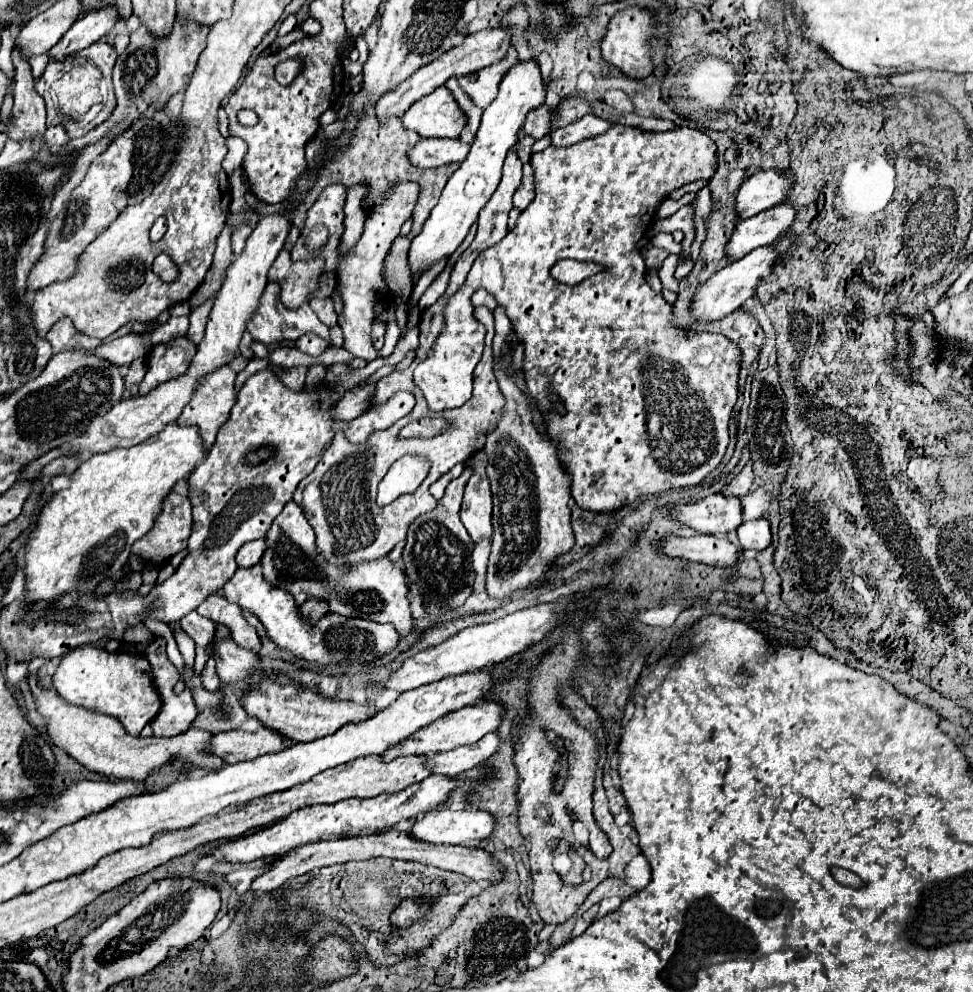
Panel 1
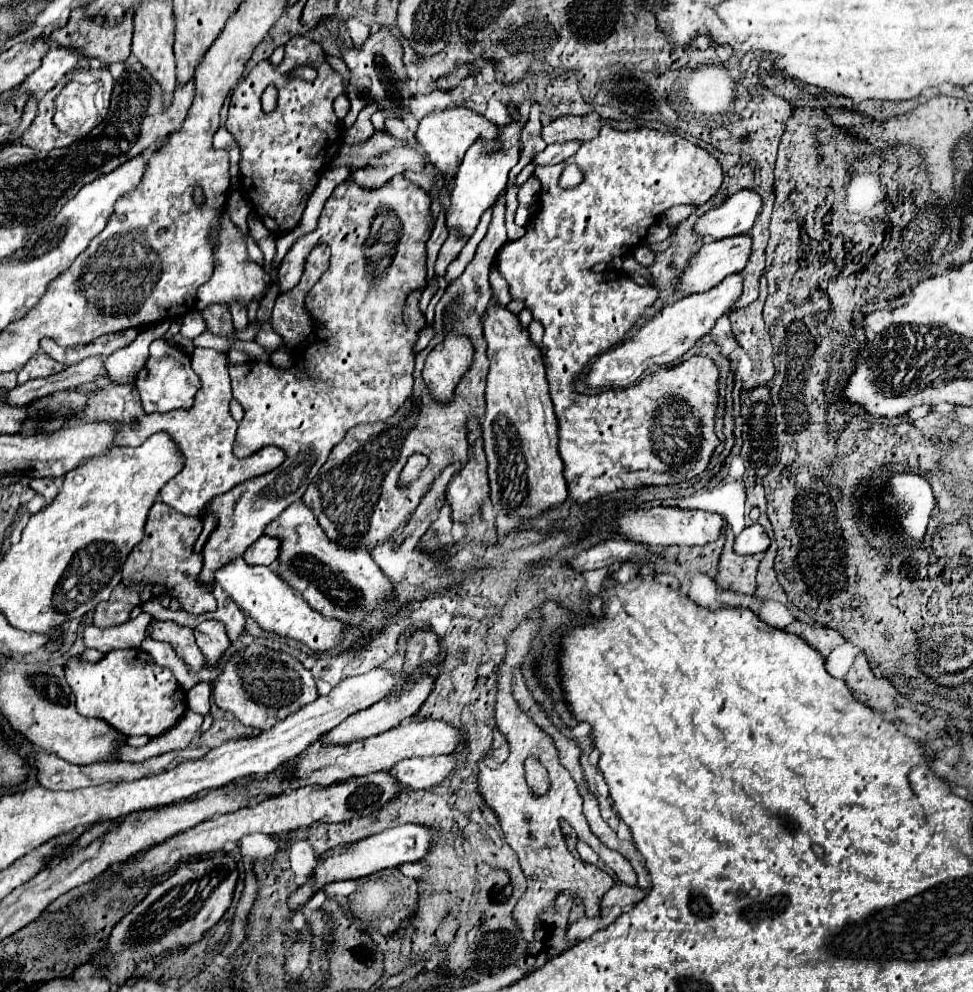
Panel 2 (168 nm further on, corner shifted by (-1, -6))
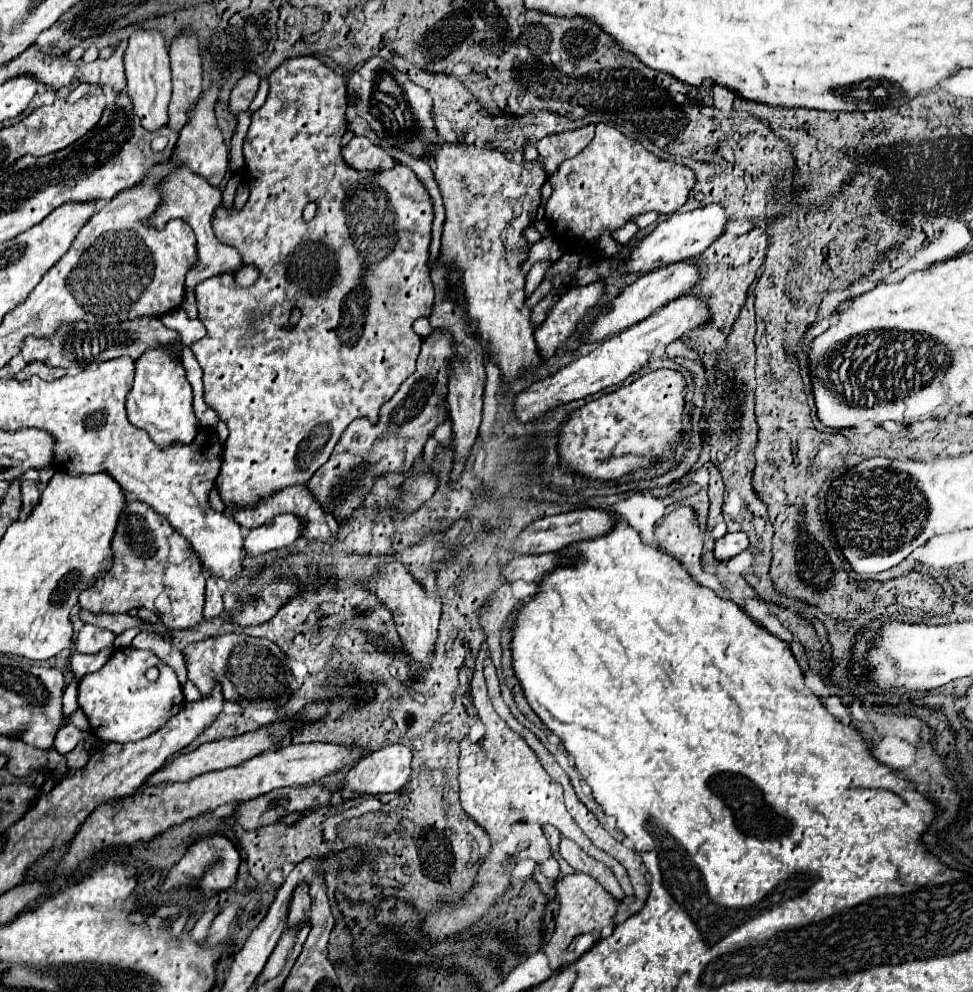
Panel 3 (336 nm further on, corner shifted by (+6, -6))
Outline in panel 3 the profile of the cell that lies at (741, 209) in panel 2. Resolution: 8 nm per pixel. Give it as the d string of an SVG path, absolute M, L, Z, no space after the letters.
M707 204L687 214L673 214L665 222L661 222L627 258L627 270L633 272L649 272L671 262L695 258L705 252L719 236L725 234L727 228L727 210L721 204Z

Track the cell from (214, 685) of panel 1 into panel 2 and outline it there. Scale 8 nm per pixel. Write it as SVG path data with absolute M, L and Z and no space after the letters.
M210 683L196 684L187 694L187 706L189 709L201 715L206 715L210 710Z

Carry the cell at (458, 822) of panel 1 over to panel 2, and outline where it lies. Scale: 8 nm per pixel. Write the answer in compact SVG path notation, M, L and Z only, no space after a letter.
M402 824L402 826L396 826L396 828L390 828L390 830L384 830L380 834L374 834L374 836L368 836L368 838L362 838L358 842L354 842L350 846L350 850L344 850L342 854L334 854L334 856L326 856L324 860L318 860L316 868L314 868L314 876L308 884L302 884L298 886L290 898L288 898L288 908L294 912L298 910L300 906L304 906L318 890L322 890L324 886L332 884L332 882L340 882L340 880L352 880L352 878L364 878L364 876L370 876L374 872L380 872L384 868L396 868L396 866L402 866L406 862L416 862L416 860L422 860L428 852L430 852L430 846L432 846L432 840L434 840L434 832L426 826L418 826L418 824Z

